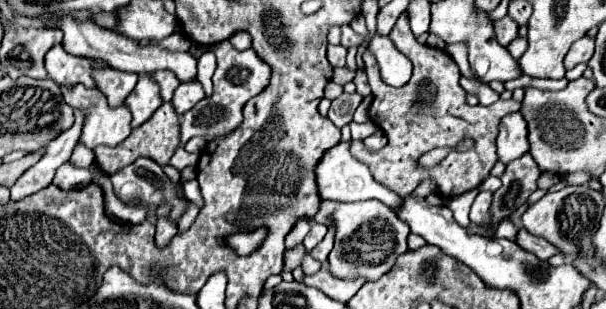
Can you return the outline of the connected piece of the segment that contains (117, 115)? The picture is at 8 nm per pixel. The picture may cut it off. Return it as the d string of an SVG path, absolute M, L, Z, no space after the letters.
M75 85L73 89L63 87L63 97L73 109L79 105L83 111L87 111L81 141L89 149L95 149L97 145L115 147L129 137L131 113L127 105L109 107L107 97L99 89L87 89L83 85Z

